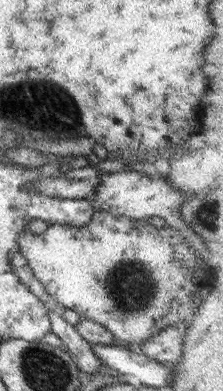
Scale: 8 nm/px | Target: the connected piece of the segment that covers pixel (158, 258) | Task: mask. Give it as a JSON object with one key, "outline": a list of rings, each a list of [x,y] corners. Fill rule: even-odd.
{"outline":[[[94,210],[91,221],[83,227],[49,224],[45,232],[39,235],[26,227],[17,242],[18,251],[27,259],[33,275],[45,285],[47,293],[62,309],[75,310],[82,319],[105,326],[117,343],[126,347],[141,346],[167,327],[181,322],[189,324],[193,318],[193,290],[197,294],[201,286],[197,274],[203,278],[206,276],[206,265],[201,264],[180,230],[167,224],[157,228],[147,220],[136,221],[105,210]]]}

